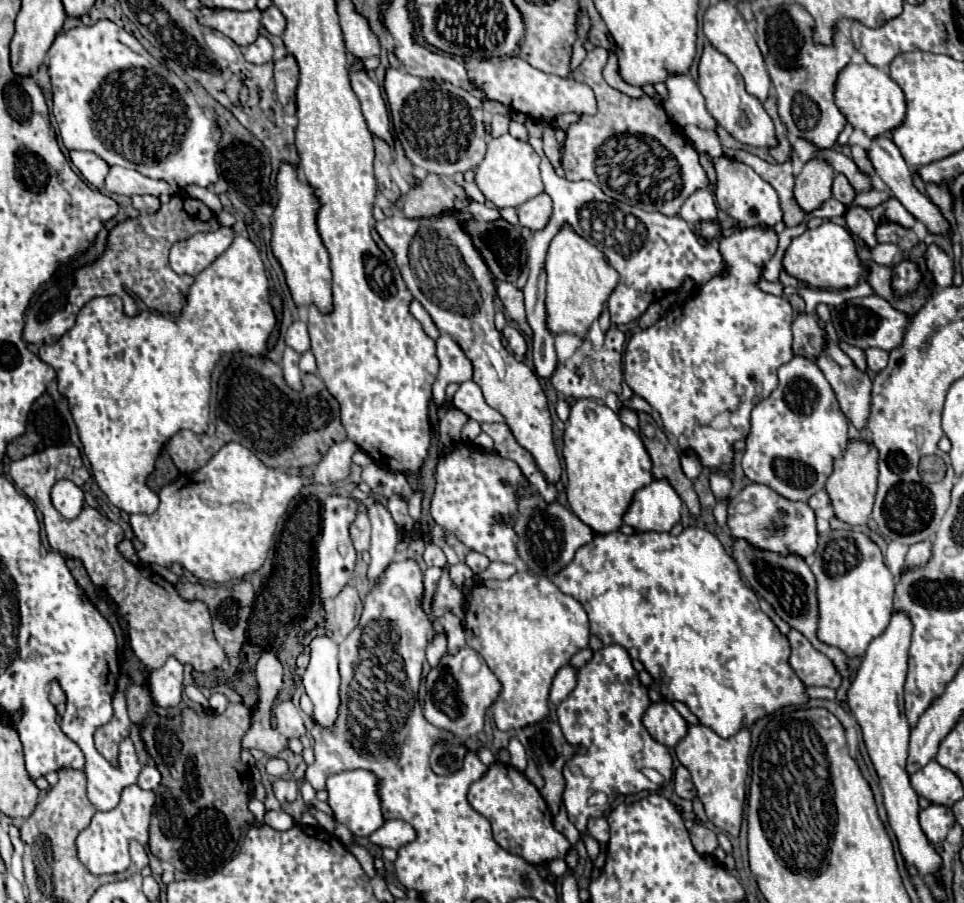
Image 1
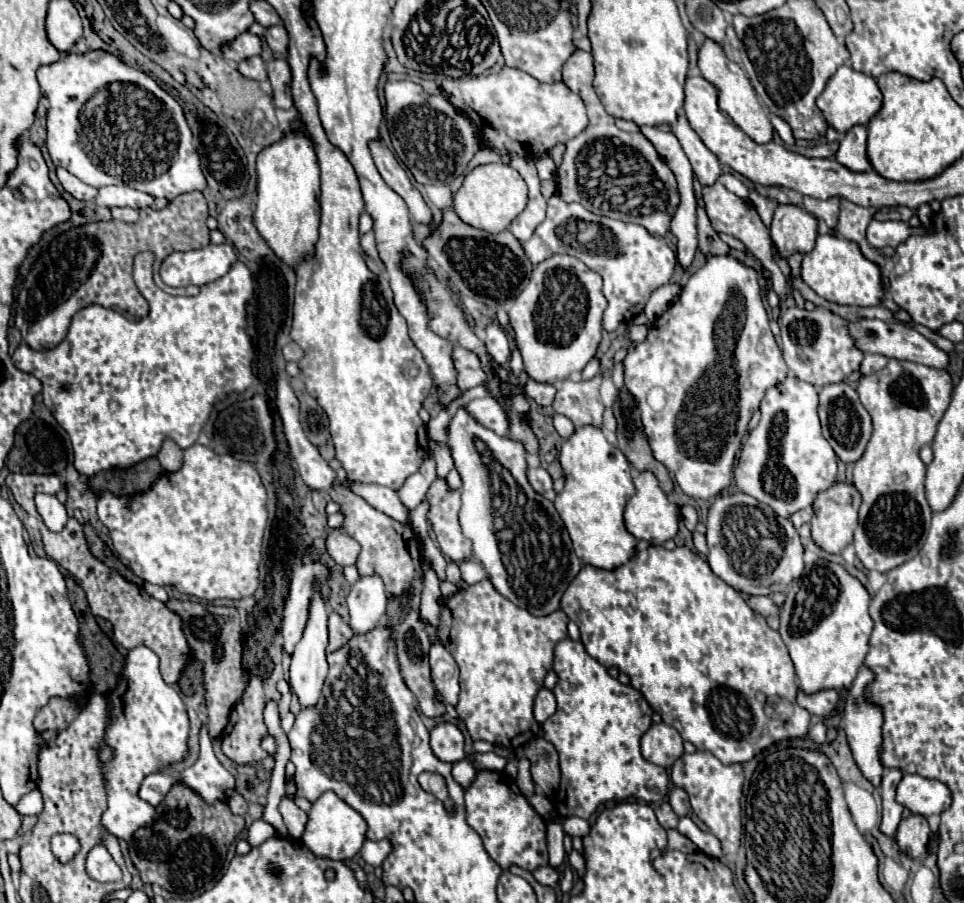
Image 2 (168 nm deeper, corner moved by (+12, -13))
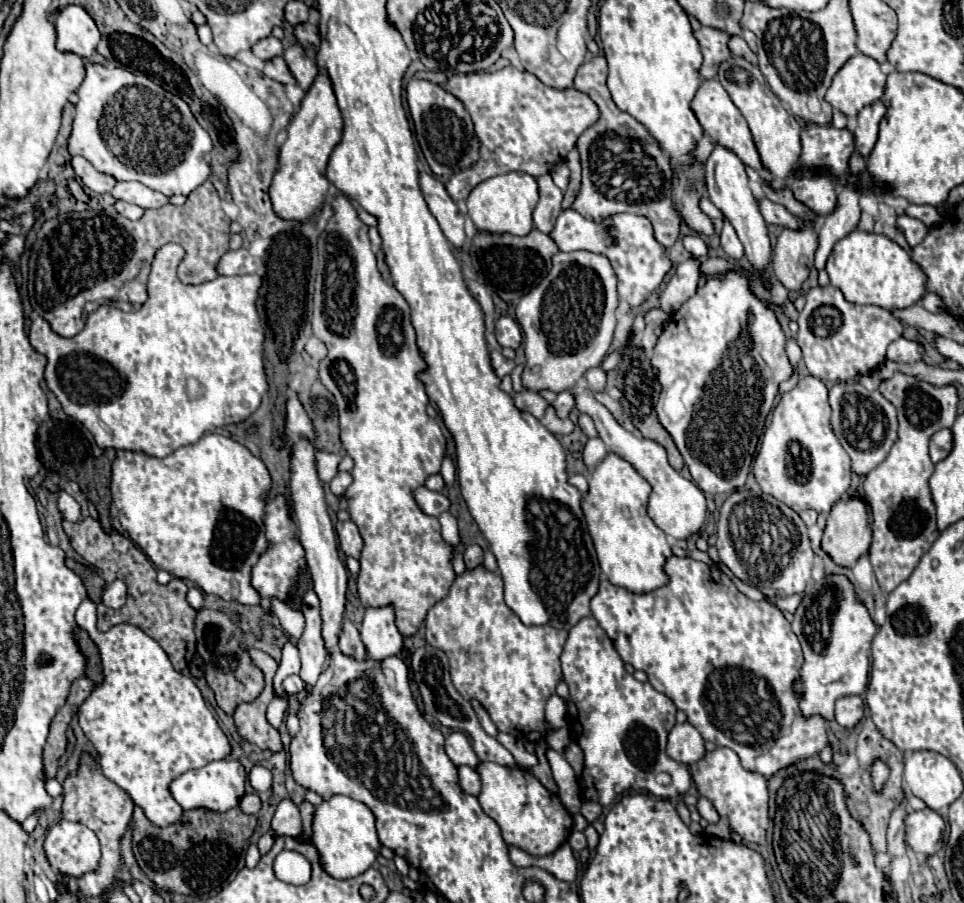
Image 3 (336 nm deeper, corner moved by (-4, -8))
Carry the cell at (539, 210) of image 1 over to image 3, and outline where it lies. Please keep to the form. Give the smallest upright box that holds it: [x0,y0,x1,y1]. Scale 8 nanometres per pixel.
[534,174,562,234]

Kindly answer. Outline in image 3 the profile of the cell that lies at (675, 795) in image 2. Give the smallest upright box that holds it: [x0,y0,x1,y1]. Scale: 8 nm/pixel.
[698,796,720,824]

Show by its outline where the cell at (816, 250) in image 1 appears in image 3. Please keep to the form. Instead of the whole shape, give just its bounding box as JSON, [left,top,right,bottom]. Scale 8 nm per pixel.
[826,230,926,310]

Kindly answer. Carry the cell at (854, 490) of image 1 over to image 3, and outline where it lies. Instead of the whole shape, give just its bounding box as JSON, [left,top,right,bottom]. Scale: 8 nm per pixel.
[822,498,872,568]

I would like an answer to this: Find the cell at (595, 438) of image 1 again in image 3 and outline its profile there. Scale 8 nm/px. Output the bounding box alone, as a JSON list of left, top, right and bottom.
[582,452,672,594]

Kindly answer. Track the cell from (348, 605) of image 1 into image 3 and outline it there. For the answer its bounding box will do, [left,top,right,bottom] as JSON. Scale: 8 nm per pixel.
[338,622,366,660]

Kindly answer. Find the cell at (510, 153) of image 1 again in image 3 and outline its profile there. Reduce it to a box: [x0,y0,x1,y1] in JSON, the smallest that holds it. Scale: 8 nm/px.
[466,172,538,236]

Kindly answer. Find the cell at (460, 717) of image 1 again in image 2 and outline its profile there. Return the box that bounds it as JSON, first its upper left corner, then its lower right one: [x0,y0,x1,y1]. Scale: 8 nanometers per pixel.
[430,721,466,763]

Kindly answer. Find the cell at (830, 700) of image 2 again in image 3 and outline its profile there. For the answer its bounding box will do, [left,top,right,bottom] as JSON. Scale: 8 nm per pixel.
[836,696,864,728]

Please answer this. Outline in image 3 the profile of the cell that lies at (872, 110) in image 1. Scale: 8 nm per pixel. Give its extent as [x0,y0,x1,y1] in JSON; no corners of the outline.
[826,54,886,116]

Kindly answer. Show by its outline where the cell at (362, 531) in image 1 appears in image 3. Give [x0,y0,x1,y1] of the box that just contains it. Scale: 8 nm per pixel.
[336,520,362,558]

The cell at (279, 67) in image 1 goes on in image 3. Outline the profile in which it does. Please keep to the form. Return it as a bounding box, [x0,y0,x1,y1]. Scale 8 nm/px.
[284,44,318,90]

